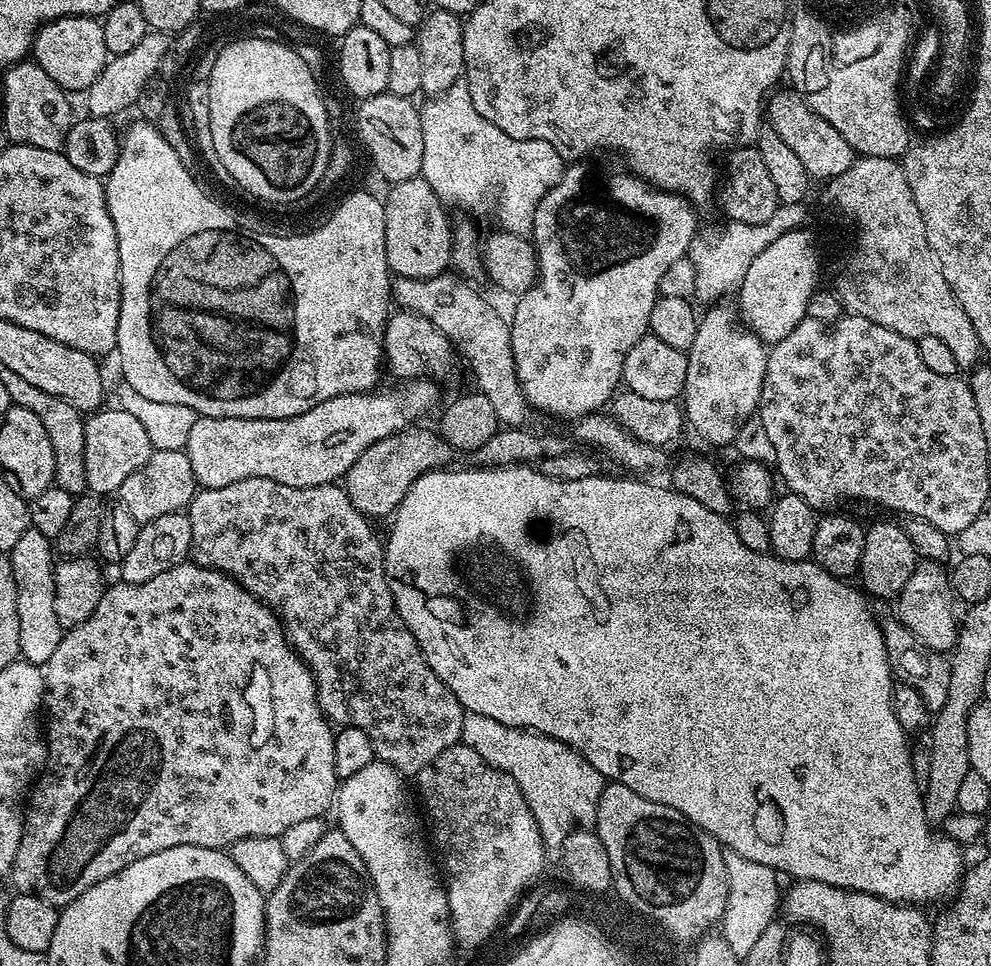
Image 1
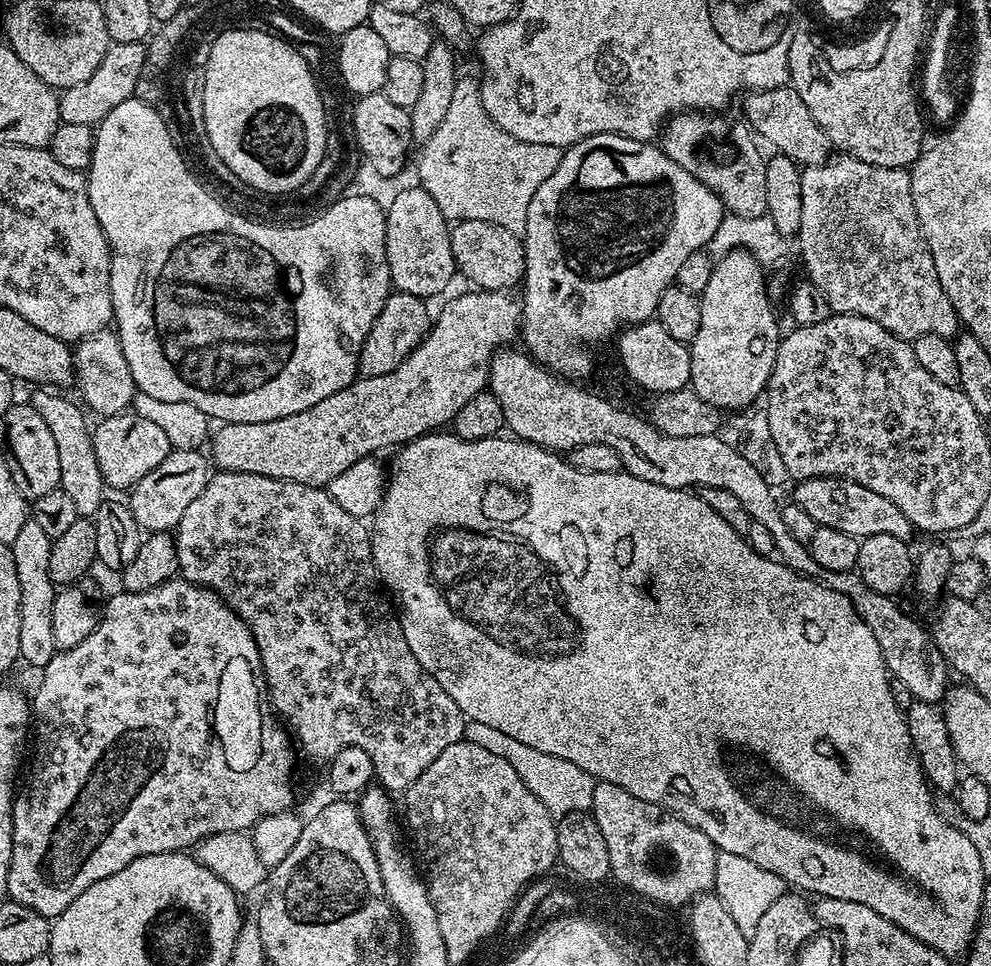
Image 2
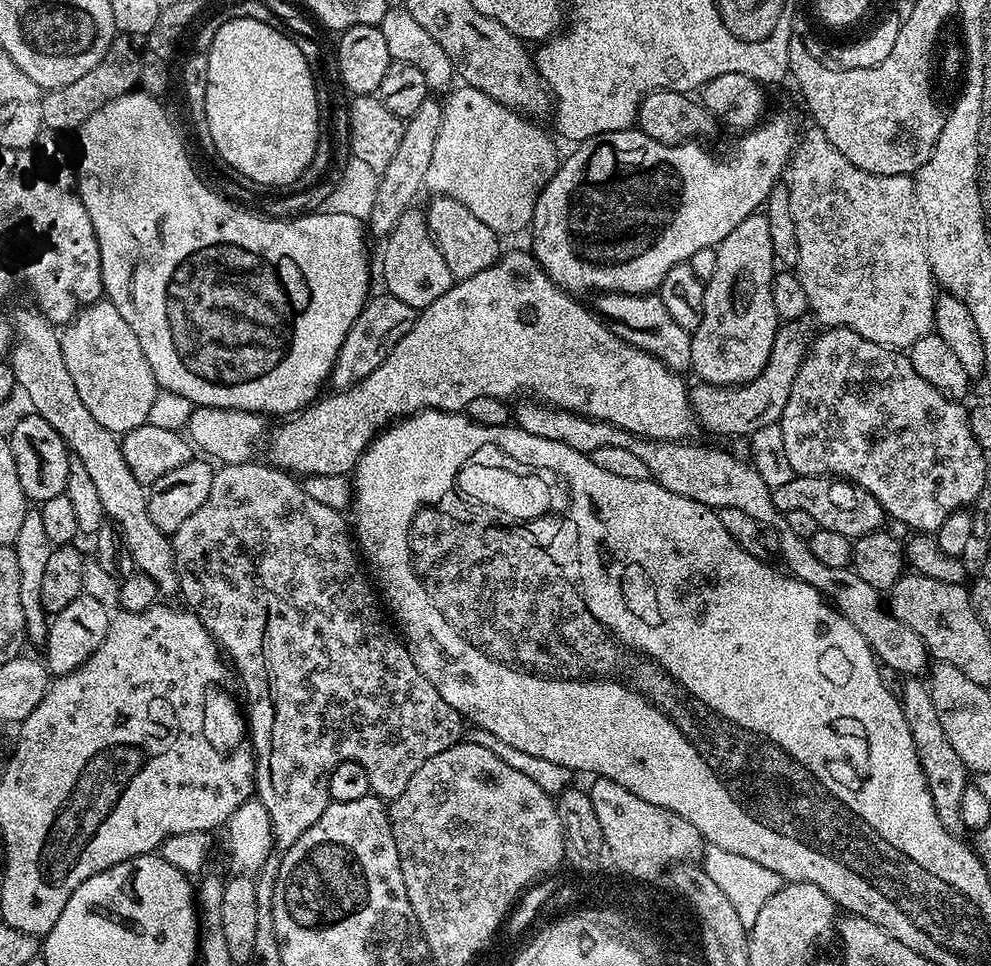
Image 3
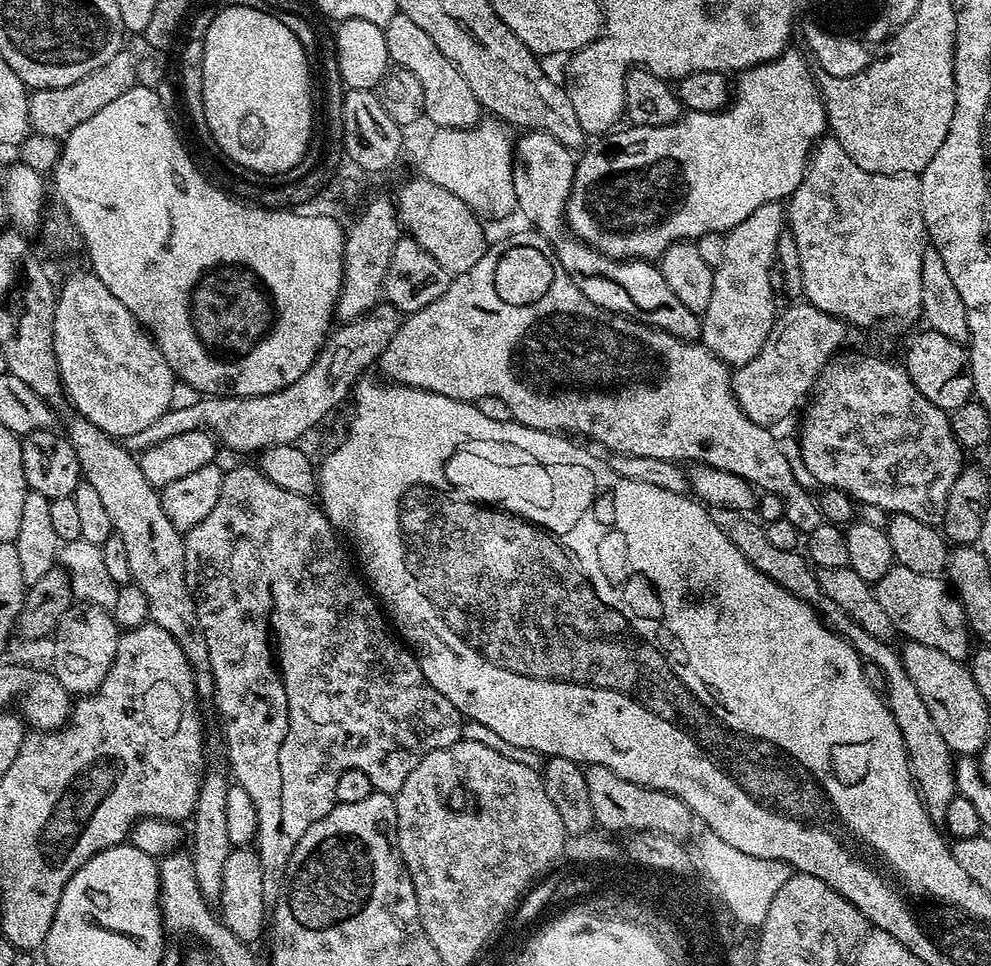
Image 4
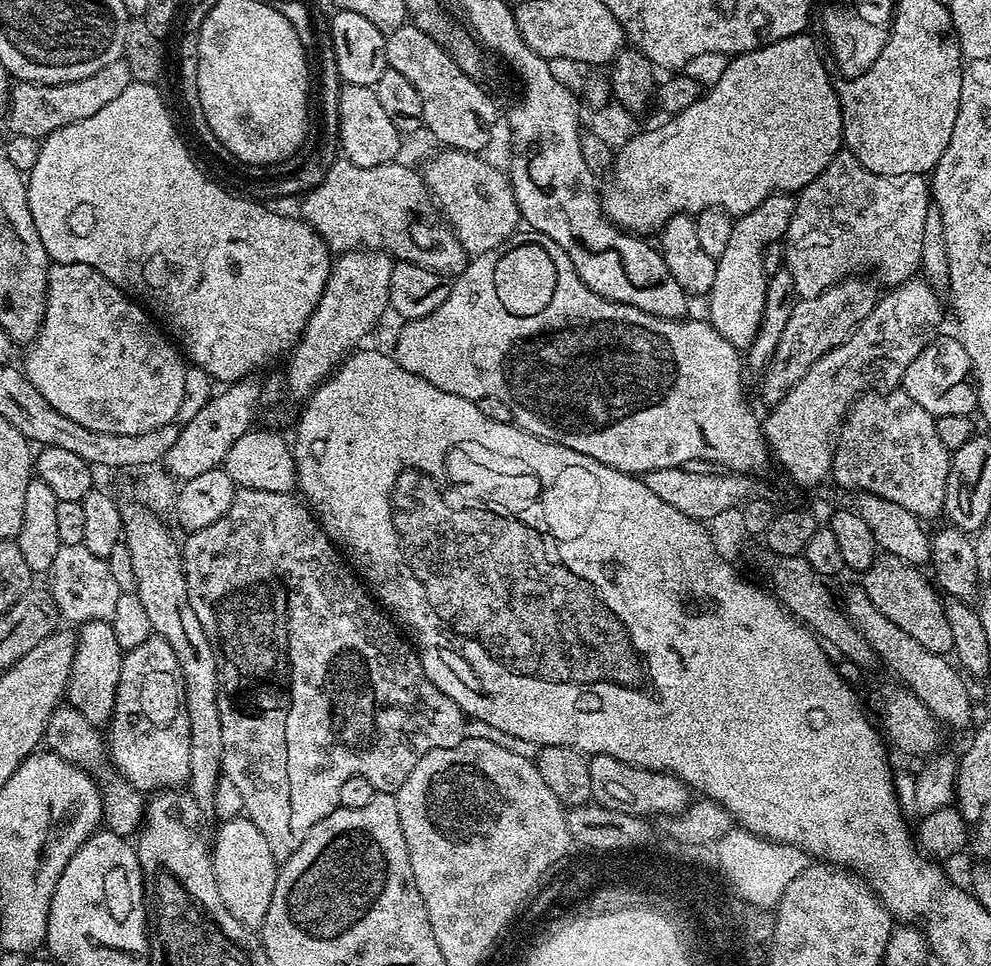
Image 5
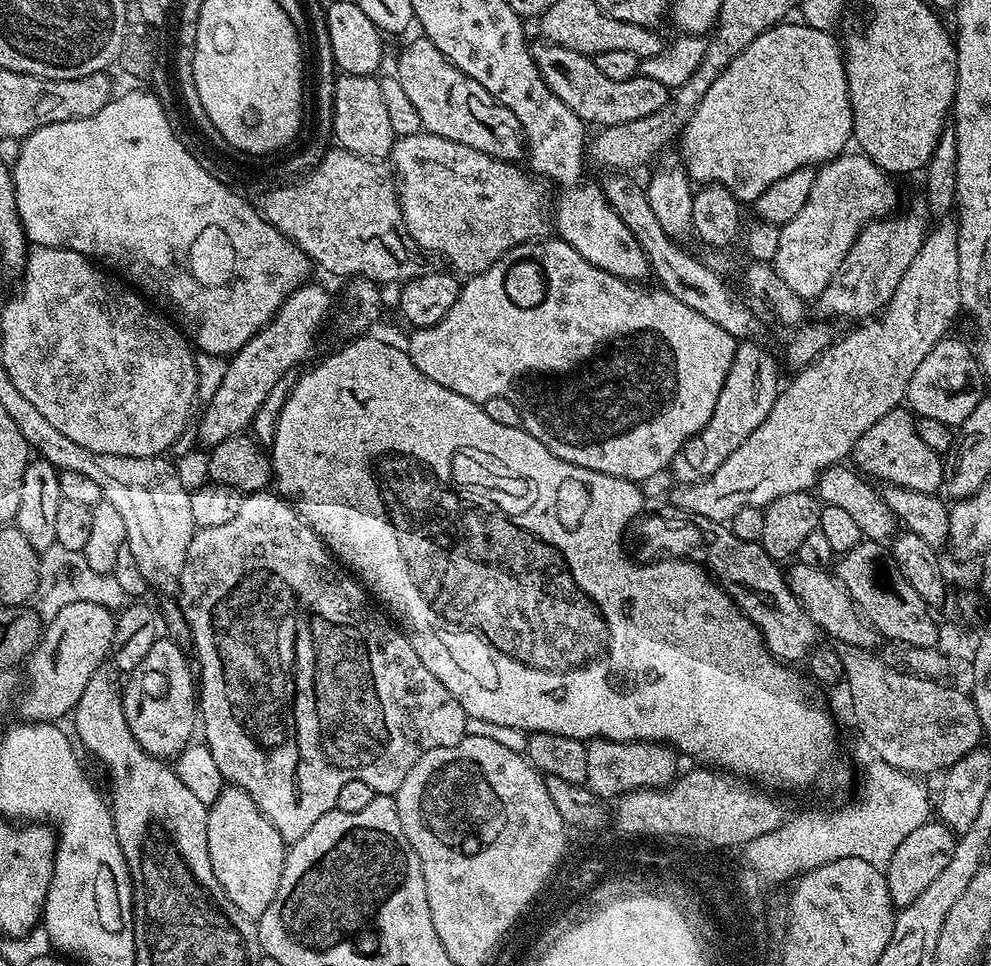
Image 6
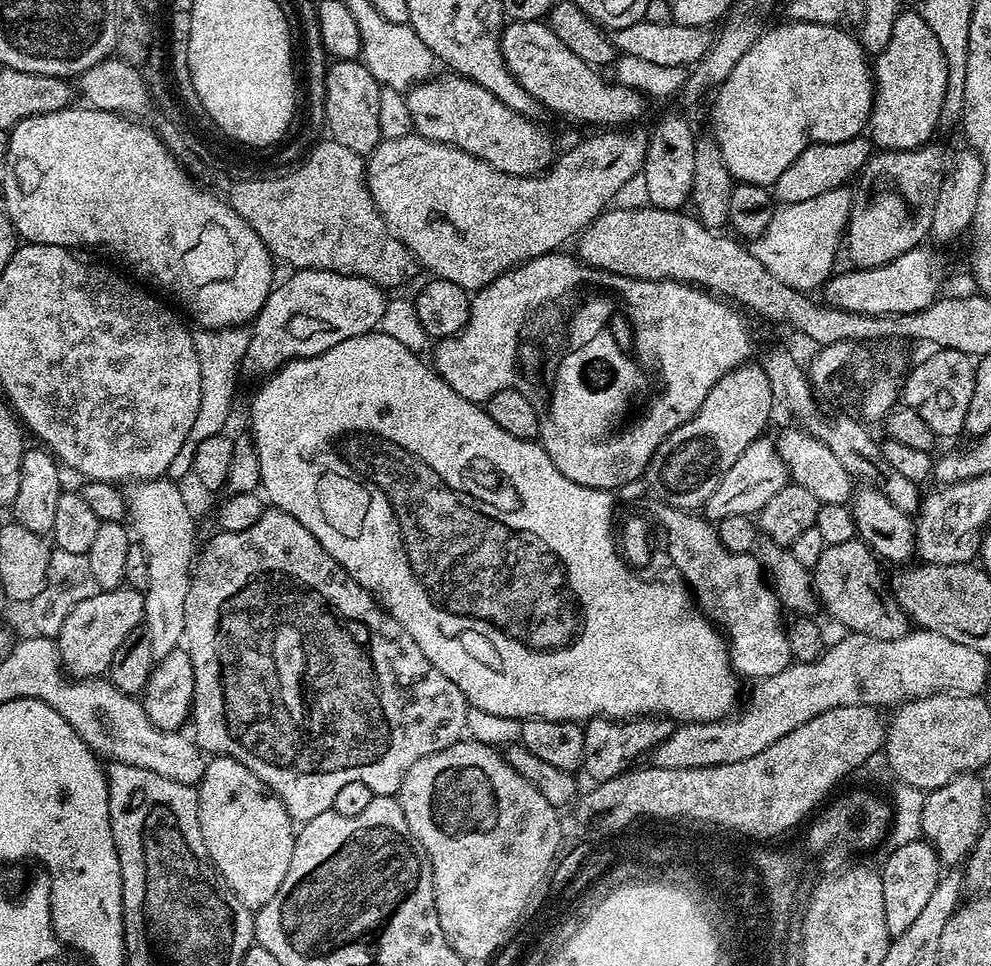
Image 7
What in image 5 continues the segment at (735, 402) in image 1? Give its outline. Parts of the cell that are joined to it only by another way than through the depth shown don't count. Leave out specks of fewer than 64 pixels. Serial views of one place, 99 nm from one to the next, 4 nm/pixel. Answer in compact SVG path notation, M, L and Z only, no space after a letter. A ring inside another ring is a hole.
M776 192L767 196L754 210L743 213L734 223L726 250L716 262L714 286L706 293L708 300L707 319L738 350L746 350L758 334L762 322L762 310L766 306L766 286L769 273L764 272L764 251L772 243L783 241L788 235L788 227L794 218L796 196L786 192Z

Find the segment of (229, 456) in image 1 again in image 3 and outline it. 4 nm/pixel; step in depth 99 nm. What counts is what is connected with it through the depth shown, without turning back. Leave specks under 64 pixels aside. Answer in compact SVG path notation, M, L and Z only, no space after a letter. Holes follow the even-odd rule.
M505 251L496 263L491 264L486 270L478 270L478 274L474 274L465 280L456 280L450 290L446 290L446 294L442 294L442 298L434 298L434 302L430 302L430 306L419 309L414 326L410 326L409 332L402 337L402 342L398 342L398 346L394 346L394 350L390 350L390 354L386 358L386 362L382 362L382 366L378 366L378 370L374 370L374 374L366 374L366 378L359 380L354 386L350 386L344 392L333 391L332 396L327 394L321 395L319 399L308 405L299 414L293 415L291 418L285 419L284 424L276 433L267 441L268 456L277 468L283 468L289 474L295 474L297 477L303 478L313 476L314 474L334 474L335 476L348 476L355 469L356 463L360 461L360 455L367 450L372 439L377 434L384 431L393 422L405 417L412 416L415 412L427 412L433 408L439 412L463 413L470 406L470 402L474 402L474 398L482 398L489 396L490 398L498 398L507 401L508 396L520 396L524 398L535 398L539 403L547 404L554 408L565 408L567 412L577 412L579 416L588 416L592 420L601 420L602 422L610 422L616 428L620 428L623 432L629 432L632 436L638 436L642 440L678 440L687 441L692 431L697 431L698 421L696 415L692 413L692 398L690 395L689 385L684 385L685 377L681 373L674 372L667 368L656 356L646 354L642 350L638 350L634 346L630 346L622 338L618 338L618 334L614 334L612 329L604 323L603 319L591 307L583 308L579 304L575 295L569 294L564 289L559 288L547 274L542 270L542 266L532 255L531 251L524 252L508 252Z

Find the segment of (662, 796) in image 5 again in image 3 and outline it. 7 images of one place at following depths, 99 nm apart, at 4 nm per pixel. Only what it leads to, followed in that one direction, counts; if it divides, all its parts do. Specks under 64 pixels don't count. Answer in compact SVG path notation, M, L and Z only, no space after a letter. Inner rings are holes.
M597 776L591 782L592 788L587 789L590 802L596 804L596 813L604 820L604 833L608 844L612 844L616 860L620 860L628 872L652 876L652 872L664 872L673 862L692 862L701 855L702 838L686 818L646 802L638 798L638 794L630 794L626 786L618 786L618 782L605 776Z

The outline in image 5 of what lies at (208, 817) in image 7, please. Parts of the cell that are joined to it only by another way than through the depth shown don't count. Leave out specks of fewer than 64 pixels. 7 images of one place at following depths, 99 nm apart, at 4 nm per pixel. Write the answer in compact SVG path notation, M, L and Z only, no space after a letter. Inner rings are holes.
M247 818L225 820L219 825L216 840L211 841L210 855L214 882L218 882L218 894L222 894L222 902L242 926L259 930L264 924L266 910L270 910L270 898L274 898L278 861L270 854L270 845L266 843L262 830L254 826Z

